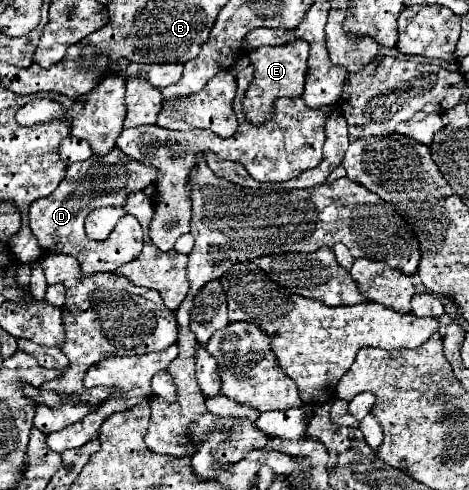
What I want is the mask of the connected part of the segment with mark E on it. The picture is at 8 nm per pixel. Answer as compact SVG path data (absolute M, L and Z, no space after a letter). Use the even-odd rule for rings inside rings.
M296 40L290 46L260 46L248 54L254 66L254 80L244 96L244 114L252 124L264 124L274 114L274 102L282 96L302 96L304 76L308 64L308 42Z

